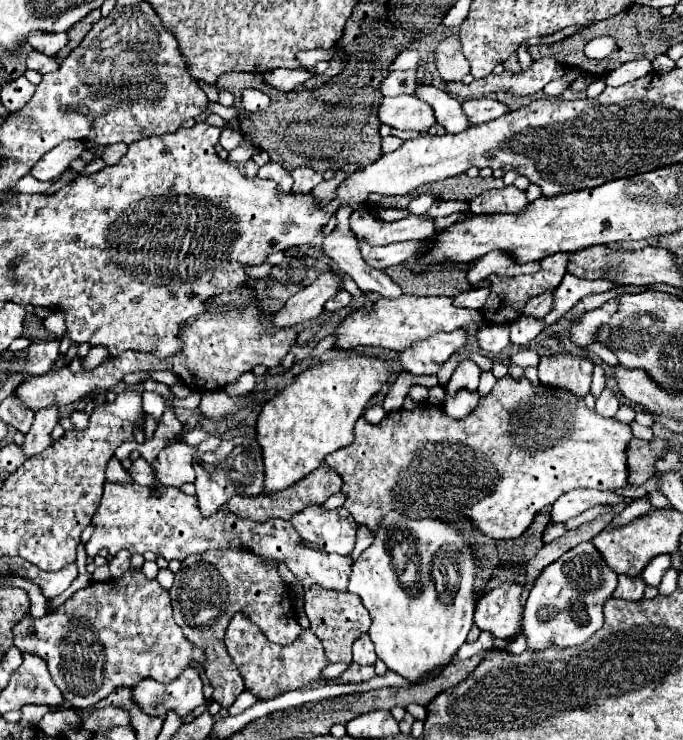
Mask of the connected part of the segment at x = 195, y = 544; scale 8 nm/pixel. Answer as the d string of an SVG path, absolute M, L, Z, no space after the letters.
M106 481L104 495L96 515L92 517L94 533L86 543L88 557L96 557L100 549L108 549L114 557L118 551L128 549L130 553L146 553L152 551L162 555L166 561L184 561L188 555L204 553L210 549L228 549L228 547L244 547L246 551L258 553L264 563L278 567L284 563L294 577L302 583L304 591L308 587L320 585L324 589L346 591L352 563L348 557L326 553L322 549L306 547L306 543L296 535L296 529L290 521L272 519L266 523L252 523L248 519L238 519L228 507L222 507L212 517L202 517L194 495L184 495L180 489L162 489L156 495L150 495L150 487L142 487L136 483L118 483Z

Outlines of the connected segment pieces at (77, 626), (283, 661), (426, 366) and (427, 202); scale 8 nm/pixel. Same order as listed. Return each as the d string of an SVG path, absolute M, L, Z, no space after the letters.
M126 573L126 577L116 583L96 583L80 589L62 607L44 615L42 619L32 619L26 615L14 627L14 645L26 653L42 657L48 663L48 671L60 687L64 699L82 709L92 707L116 687L134 687L146 677L168 683L176 679L190 661L198 661L202 671L205 671L204 651L184 639L182 629L172 617L168 591L164 591L156 579L148 581L144 573Z
M234 615L224 641L226 641L228 655L234 659L236 667L244 679L246 689L252 691L252 695L256 695L256 699L262 699L262 701L274 699L286 691L302 689L310 683L322 681L320 673L328 665L324 647L316 639L316 635L312 635L310 629L302 631L300 637L292 645L276 645L276 643L270 643L266 639L266 635L254 623L250 623L248 617Z
M456 329L452 333L436 333L398 353L400 369L412 375L436 375L454 351L466 345L466 333Z
M426 193L426 195L420 195L420 197L412 199L408 203L408 211L414 213L414 215L424 215L434 203L436 203L436 197L432 197L430 193Z

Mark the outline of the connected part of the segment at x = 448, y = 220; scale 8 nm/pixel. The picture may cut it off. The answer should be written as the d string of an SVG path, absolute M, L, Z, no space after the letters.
M466 212L466 213L454 213L447 217L435 218L435 225L434 225L435 230L440 231L442 229L445 229L446 227L452 225L452 223L455 223L460 219L466 219L468 217L472 217L472 215L474 215L472 212Z

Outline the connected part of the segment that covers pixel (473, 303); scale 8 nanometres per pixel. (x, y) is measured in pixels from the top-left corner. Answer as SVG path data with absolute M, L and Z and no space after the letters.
M476 287L476 289L468 289L460 295L456 295L454 303L456 303L456 307L468 307L468 309L478 309L480 311L482 305L486 303L488 295L490 295L488 287Z

